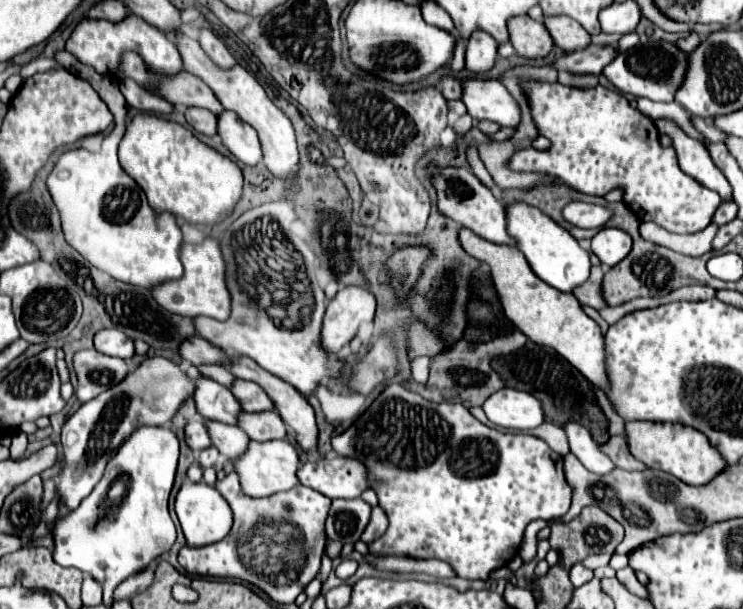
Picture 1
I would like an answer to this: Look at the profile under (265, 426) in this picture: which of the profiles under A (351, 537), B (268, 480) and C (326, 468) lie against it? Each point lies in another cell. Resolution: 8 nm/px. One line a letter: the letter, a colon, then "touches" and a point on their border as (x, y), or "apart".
A: apart
B: touches (268, 440)
C: apart

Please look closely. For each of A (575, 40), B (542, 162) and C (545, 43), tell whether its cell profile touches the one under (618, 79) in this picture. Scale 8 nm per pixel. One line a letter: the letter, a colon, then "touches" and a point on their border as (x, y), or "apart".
A: apart
B: touches (621, 92)
C: apart

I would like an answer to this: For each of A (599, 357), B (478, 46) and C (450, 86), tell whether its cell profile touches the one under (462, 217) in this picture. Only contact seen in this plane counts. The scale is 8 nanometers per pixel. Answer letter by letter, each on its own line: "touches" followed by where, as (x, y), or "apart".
A: touches (488, 240)
B: apart
C: apart

